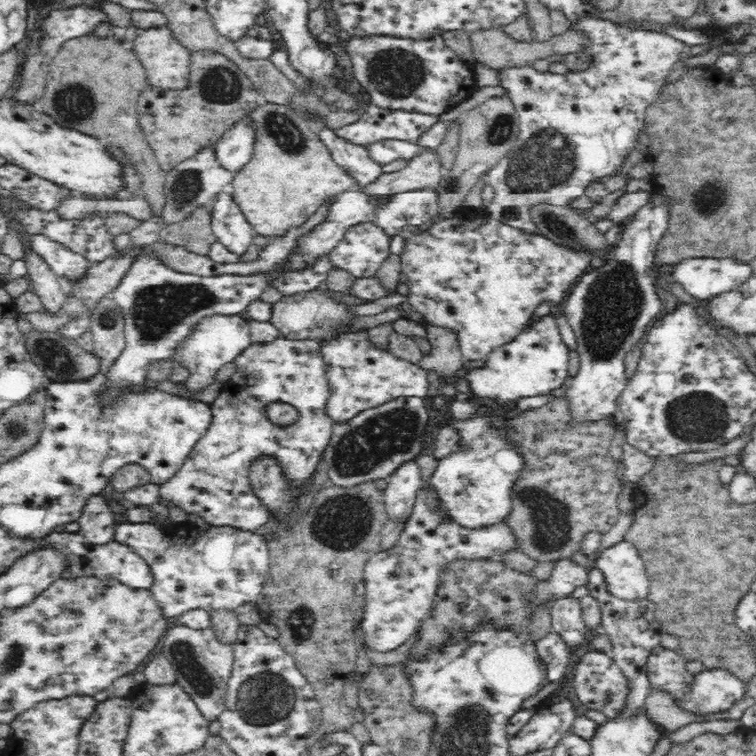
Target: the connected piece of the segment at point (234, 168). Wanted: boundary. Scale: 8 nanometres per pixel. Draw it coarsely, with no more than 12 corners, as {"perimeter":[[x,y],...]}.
{"perimeter":[[246,120],[213,146],[222,169],[236,174],[248,164],[254,136]]}

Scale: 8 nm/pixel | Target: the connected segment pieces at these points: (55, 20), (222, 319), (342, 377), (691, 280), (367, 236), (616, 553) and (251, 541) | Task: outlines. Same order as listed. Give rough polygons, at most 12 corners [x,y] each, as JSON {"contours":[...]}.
{"contours":[[[86,4],[56,9],[45,22],[42,50],[54,55],[66,41],[109,22]],[[244,316],[202,322],[182,358],[185,385],[205,390],[253,343]],[[366,334],[322,343],[338,422],[399,397],[427,371]],[[697,258],[673,278],[696,299],[736,290],[753,274],[740,259]],[[372,224],[350,227],[331,250],[333,266],[375,277],[391,253]],[[623,540],[593,561],[606,591],[630,603],[650,599],[649,573]],[[124,521],[166,618],[259,603],[266,539]]]}

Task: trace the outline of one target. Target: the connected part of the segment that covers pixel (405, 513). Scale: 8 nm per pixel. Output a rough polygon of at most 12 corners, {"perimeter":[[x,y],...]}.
{"perimeter":[[410,458],[389,477],[388,514],[409,518],[427,484]]}

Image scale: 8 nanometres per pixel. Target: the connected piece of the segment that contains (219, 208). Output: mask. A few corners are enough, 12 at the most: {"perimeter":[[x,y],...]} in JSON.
{"perimeter":[[233,194],[206,208],[217,240],[244,254],[257,232]]}

